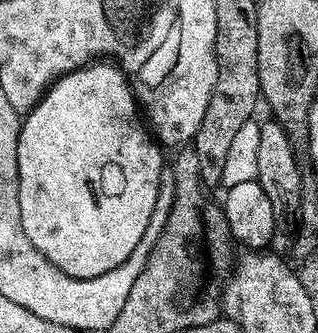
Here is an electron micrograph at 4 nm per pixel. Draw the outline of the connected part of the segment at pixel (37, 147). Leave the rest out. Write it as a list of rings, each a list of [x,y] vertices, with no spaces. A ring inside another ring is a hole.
[[[106,62],[101,66],[87,66],[85,68],[78,68],[66,76],[62,76],[61,79],[57,81],[57,83],[51,84],[50,87],[47,88],[45,96],[43,96],[42,99],[38,101],[38,105],[30,109],[29,112],[25,113],[24,119],[21,121],[20,127],[18,129],[18,157],[20,157],[20,170],[22,172],[22,192],[20,195],[22,196],[22,204],[25,206],[23,211],[24,227],[26,228],[26,232],[30,232],[30,236],[34,236],[34,244],[38,244],[38,248],[42,248],[42,252],[50,252],[50,256],[54,256],[54,260],[58,260],[58,268],[60,271],[62,271],[64,274],[68,274],[69,276],[73,276],[76,280],[91,280],[100,274],[108,274],[108,270],[116,270],[116,266],[123,264],[123,262],[128,259],[129,255],[132,254],[132,250],[136,248],[137,243],[140,242],[140,240],[144,238],[148,232],[148,229],[150,228],[148,227],[150,224],[150,219],[152,219],[154,216],[154,206],[158,200],[158,179],[160,179],[162,176],[161,150],[163,151],[163,149],[160,147],[159,141],[152,135],[149,127],[147,127],[147,125],[144,123],[144,116],[140,111],[140,105],[136,99],[135,93],[131,91],[129,87],[126,89],[125,86],[122,85],[123,77],[119,75],[119,72],[120,68],[117,63]]]

